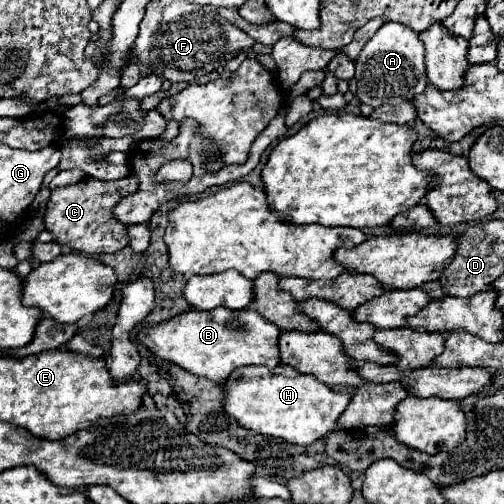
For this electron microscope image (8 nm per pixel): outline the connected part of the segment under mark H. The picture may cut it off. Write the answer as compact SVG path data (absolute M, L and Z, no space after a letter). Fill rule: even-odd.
M278 364L272 370L266 366L236 368L224 384L224 394L226 414L236 418L242 428L300 446L308 446L328 432L340 430L336 424L338 416L350 402L348 392L332 392L314 376L304 376L286 364Z

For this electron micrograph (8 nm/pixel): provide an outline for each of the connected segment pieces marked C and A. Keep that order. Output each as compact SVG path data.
M132 174L114 182L104 182L104 180L86 176L78 184L58 188L52 192L48 206L46 206L46 214L44 214L46 230L54 234L56 242L68 244L72 250L84 252L88 256L116 252L116 250L122 250L126 244L134 252L142 254L150 244L148 226L146 224L128 226L128 236L126 236L126 226L112 218L112 208L116 206L116 202L134 190L136 190L136 178Z
M386 22L362 48L356 58L356 96L360 102L370 104L372 108L384 104L402 104L414 100L426 86L426 70L424 70L424 44L418 38L418 32L410 30L398 22Z

